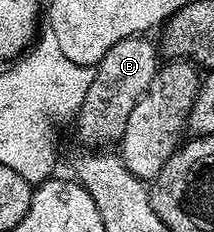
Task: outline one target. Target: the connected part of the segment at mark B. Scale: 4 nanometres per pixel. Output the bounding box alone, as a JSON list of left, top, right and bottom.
[76,37,160,149]

